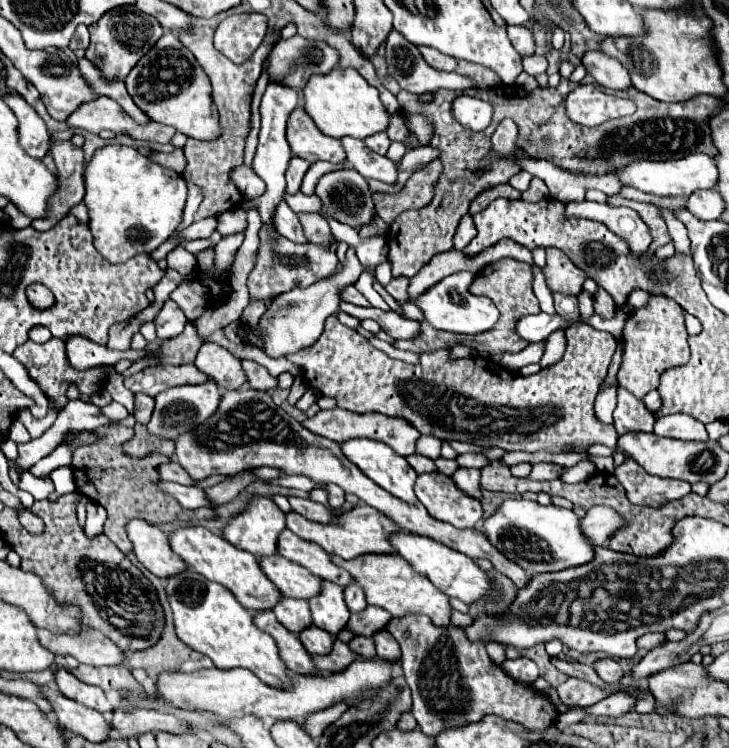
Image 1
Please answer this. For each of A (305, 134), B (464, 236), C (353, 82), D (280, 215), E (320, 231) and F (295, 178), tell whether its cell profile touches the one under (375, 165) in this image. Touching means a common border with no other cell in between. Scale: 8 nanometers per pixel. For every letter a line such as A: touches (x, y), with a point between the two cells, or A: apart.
A: touches (343, 148)
B: apart
C: touches (352, 137)
D: apart
E: apart
F: apart

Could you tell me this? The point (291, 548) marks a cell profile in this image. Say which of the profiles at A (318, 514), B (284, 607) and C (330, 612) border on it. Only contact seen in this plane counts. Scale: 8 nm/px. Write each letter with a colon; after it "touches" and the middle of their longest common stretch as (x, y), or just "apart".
A: apart
B: apart
C: touches (333, 582)

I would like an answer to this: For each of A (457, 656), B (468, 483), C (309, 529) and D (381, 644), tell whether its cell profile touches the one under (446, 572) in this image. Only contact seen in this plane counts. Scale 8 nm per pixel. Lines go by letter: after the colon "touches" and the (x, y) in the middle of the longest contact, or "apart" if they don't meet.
A: apart
B: apart
C: touches (389, 541)
D: apart

